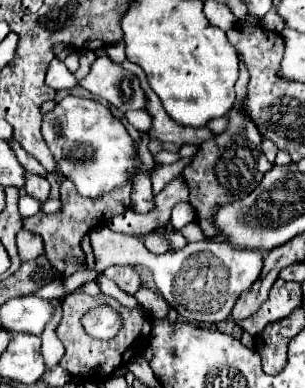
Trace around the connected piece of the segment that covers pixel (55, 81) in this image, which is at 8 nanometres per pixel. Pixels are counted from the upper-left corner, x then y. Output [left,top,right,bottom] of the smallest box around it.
[45,58,79,90]

